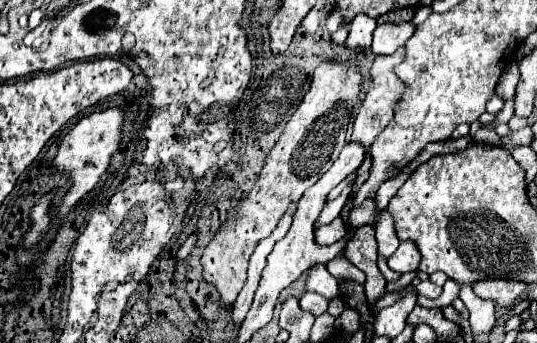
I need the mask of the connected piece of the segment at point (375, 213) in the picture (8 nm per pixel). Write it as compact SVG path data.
M366 200L358 210L350 212L350 220L348 222L350 222L352 228L358 228L362 224L376 224L378 216L380 216L380 210L376 210L374 200Z

